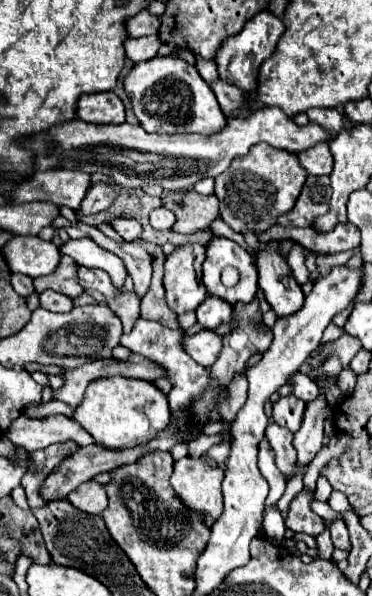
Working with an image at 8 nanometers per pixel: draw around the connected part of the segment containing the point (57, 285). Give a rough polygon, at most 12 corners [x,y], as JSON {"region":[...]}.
{"region":[[62,256],[60,266],[34,278],[40,294],[46,288],[70,298],[82,294],[76,262]]}

